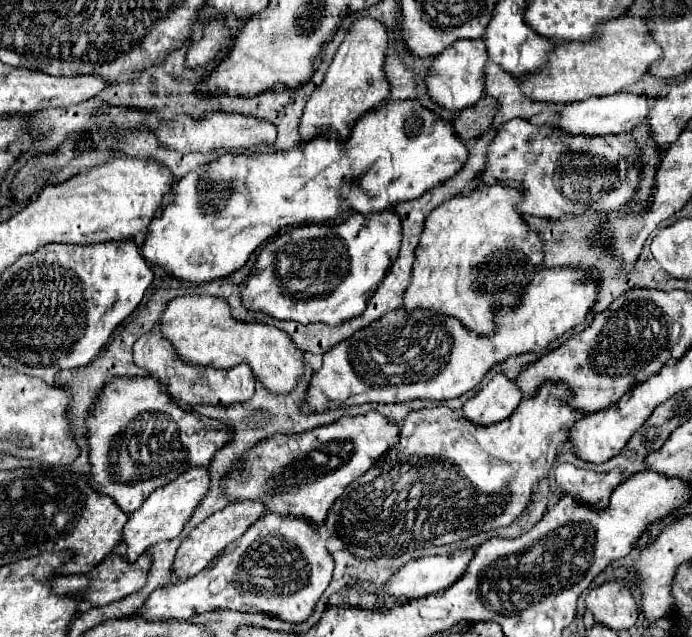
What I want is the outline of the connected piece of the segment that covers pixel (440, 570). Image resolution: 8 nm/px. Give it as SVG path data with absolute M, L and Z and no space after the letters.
M456 550L454 554L436 554L410 560L386 582L386 592L392 596L422 598L444 590L464 574L470 558L472 550Z

